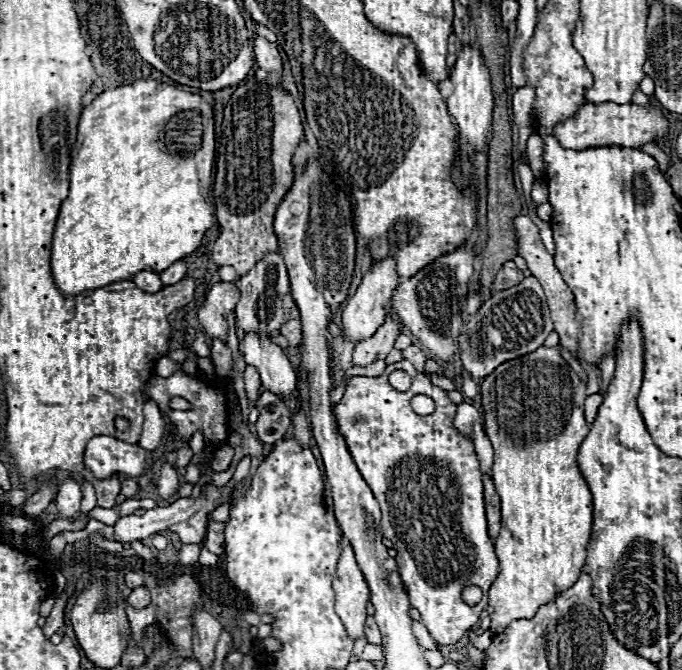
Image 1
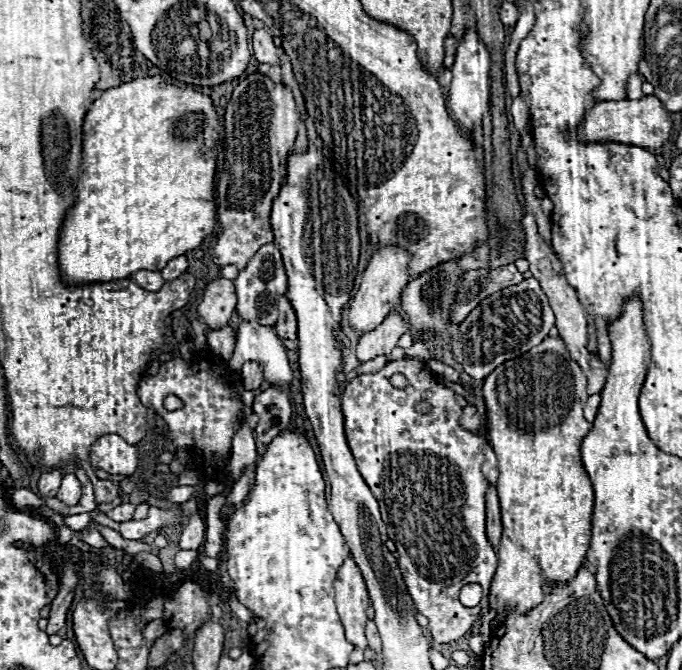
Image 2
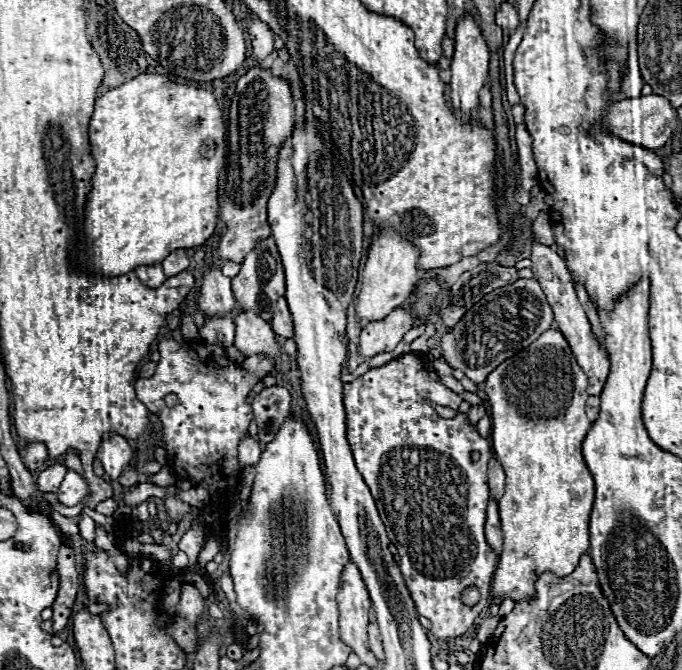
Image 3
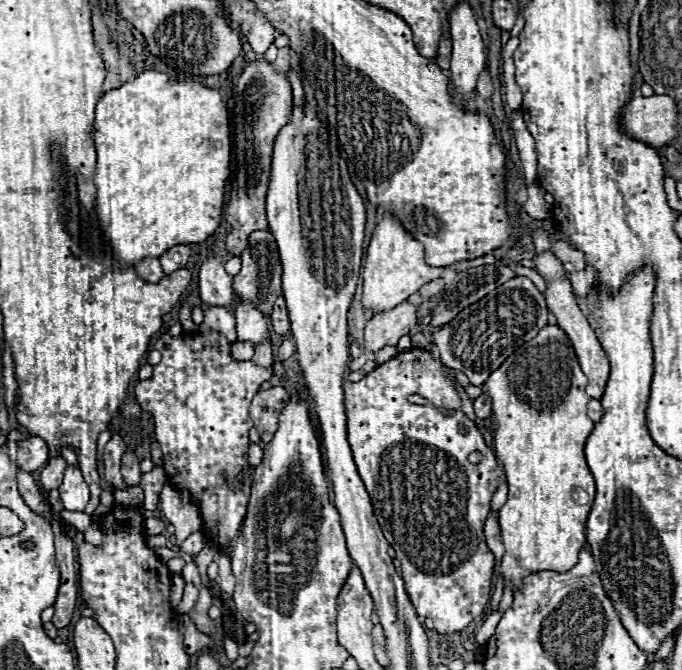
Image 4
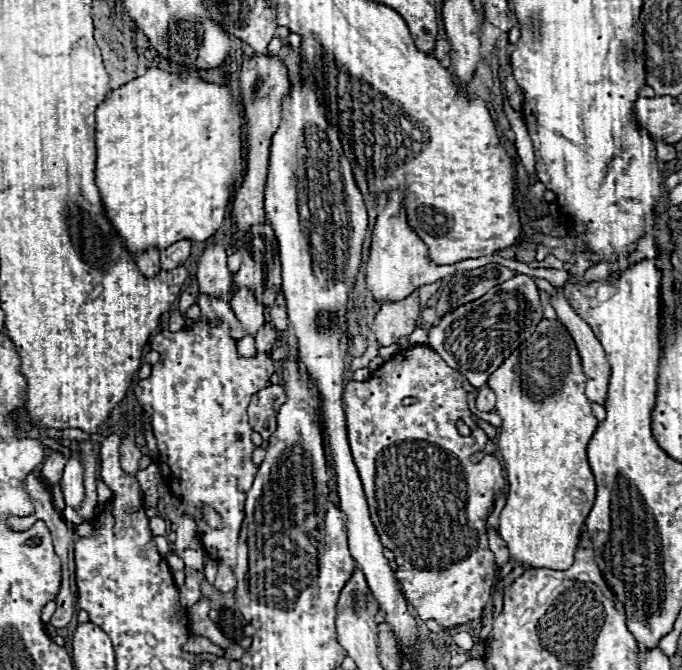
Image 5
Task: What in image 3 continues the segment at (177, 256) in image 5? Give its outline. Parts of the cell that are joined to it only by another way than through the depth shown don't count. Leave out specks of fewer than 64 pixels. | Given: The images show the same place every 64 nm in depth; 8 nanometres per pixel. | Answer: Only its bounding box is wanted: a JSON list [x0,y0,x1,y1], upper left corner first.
[162,250,188,278]

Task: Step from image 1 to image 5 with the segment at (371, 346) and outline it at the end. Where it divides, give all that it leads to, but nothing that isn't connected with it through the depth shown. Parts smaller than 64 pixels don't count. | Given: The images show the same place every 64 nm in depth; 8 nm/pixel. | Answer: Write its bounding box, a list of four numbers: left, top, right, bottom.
[370,292,420,346]

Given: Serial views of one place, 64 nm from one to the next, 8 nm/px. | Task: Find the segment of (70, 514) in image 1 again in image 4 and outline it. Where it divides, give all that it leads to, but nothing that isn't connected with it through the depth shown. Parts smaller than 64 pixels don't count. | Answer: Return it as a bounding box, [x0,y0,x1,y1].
[60,466,90,512]

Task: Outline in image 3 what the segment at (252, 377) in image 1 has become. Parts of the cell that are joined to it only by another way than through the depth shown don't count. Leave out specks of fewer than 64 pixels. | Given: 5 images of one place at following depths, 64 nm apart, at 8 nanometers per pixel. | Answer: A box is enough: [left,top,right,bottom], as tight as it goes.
[242,356,272,380]

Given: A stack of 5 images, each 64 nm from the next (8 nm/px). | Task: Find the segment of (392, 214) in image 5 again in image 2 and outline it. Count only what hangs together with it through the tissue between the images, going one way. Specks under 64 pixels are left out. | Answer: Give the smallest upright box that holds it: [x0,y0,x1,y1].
[346,246,412,336]

